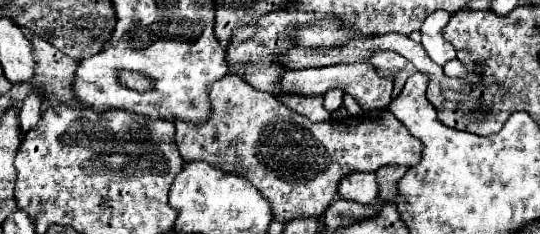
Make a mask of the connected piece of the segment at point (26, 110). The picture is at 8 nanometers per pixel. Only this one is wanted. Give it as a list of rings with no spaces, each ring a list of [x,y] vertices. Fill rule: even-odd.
[[[30,93],[28,99],[24,101],[24,105],[22,105],[20,113],[18,113],[22,135],[26,135],[30,129],[34,129],[38,125],[38,121],[42,119],[42,115],[40,115],[40,103],[42,103],[42,97],[38,93]]]

